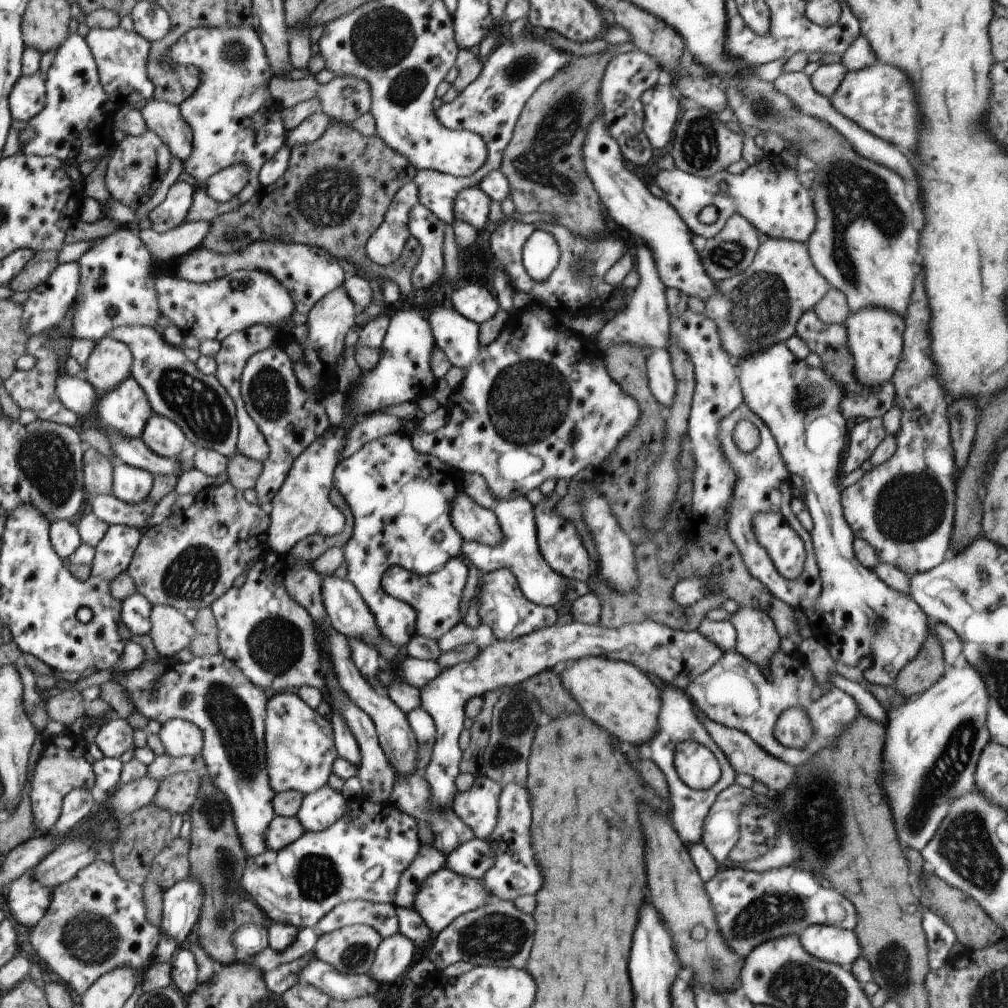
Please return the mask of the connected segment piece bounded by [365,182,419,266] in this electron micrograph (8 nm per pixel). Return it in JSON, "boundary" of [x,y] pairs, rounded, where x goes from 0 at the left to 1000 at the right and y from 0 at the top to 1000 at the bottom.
{"boundary":[[[410,181],[402,183],[390,194],[378,224],[374,230],[364,238],[362,252],[374,264],[384,264],[392,260],[398,252],[398,246],[406,232],[406,208],[416,200],[416,188]]]}

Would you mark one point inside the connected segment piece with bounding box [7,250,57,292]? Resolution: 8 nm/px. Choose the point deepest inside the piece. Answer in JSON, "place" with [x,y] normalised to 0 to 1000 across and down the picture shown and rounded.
{"place":[37,268]}

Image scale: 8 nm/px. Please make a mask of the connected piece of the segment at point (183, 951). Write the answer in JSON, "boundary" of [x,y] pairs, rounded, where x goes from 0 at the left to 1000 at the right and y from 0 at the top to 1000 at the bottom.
{"boundary":[[[178,938],[172,952],[168,954],[168,958],[170,958],[172,978],[184,990],[188,990],[188,986],[195,980],[195,956],[193,956],[191,946],[184,938]]]}

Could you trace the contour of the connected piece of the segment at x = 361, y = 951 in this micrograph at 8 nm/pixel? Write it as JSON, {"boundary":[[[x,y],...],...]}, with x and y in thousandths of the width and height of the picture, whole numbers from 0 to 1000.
{"boundary":[[[338,919],[336,923],[316,929],[311,946],[336,966],[360,968],[366,964],[378,935],[380,931],[376,931],[368,919]]]}

